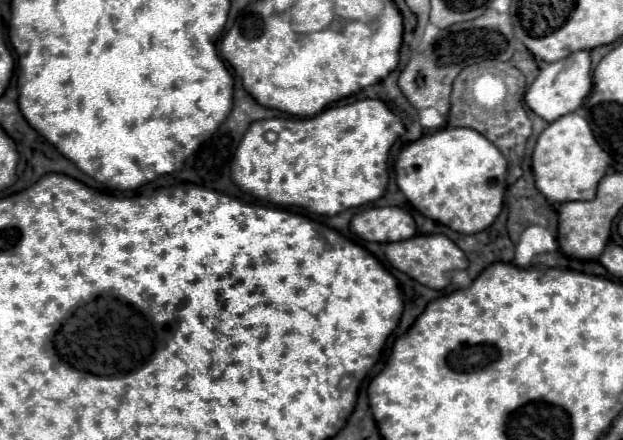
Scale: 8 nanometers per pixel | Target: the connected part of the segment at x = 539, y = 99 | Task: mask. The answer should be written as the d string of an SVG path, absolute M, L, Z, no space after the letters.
M578 51L572 53L570 57L556 61L556 63L546 63L540 69L540 75L536 77L536 81L530 85L530 89L526 91L526 105L540 115L542 119L546 119L548 123L556 121L558 117L576 111L582 101L588 97L592 89L592 65L590 65L590 53L588 51Z

